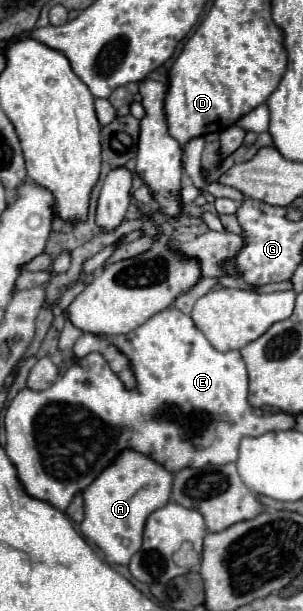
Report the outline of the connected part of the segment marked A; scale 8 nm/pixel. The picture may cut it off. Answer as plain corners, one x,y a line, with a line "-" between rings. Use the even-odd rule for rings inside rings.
120,455
108,471
82,491
84,497
84,521
80,525
82,533
104,553
106,561
112,565
128,565
130,557
142,547
142,531
148,515
170,501
172,479
164,467
148,463
144,455

